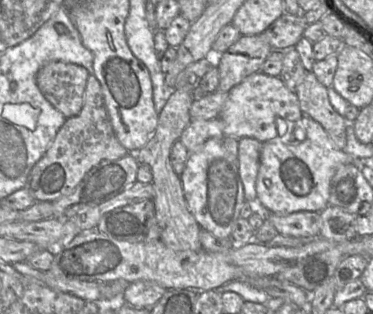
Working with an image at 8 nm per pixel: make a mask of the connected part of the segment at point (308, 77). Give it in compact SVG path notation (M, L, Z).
M312 71L306 72L295 93L303 114L322 125L334 145L344 150L347 121L332 107L327 88L317 80Z

